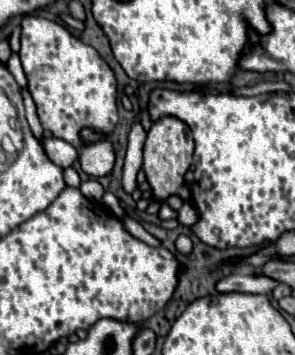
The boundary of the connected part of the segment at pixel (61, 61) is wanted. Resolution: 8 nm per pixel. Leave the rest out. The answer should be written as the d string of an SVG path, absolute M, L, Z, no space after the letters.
M25 17L21 29L19 55L41 125L73 147L81 145L79 129L83 127L111 133L117 123L117 81L101 55L59 23L41 17Z

